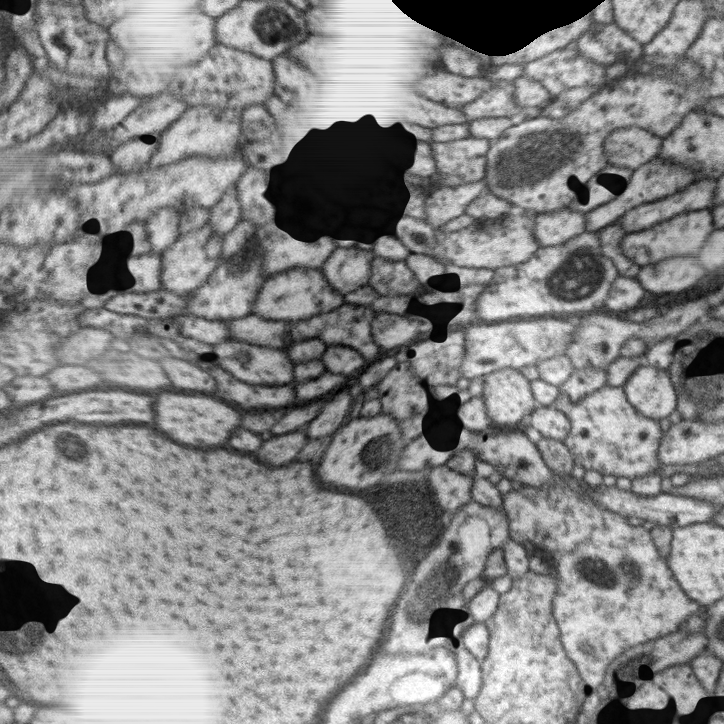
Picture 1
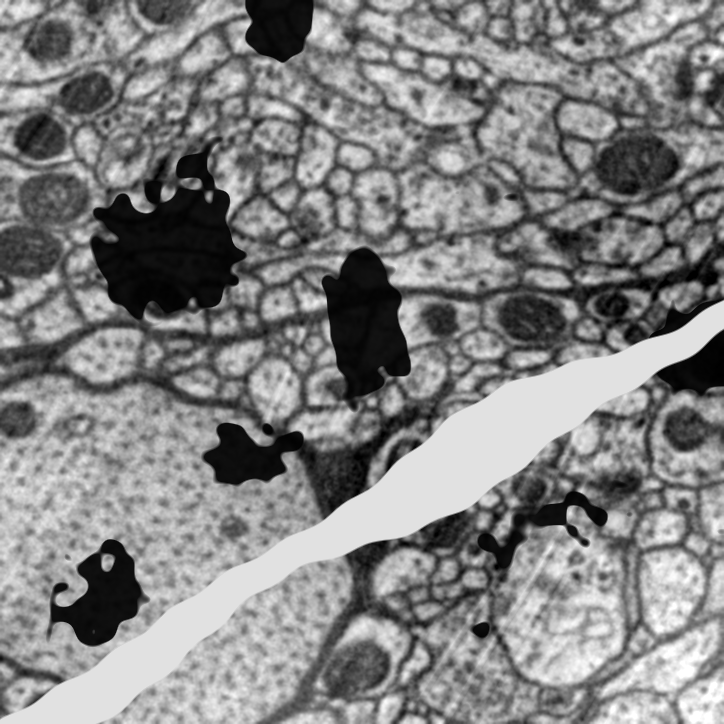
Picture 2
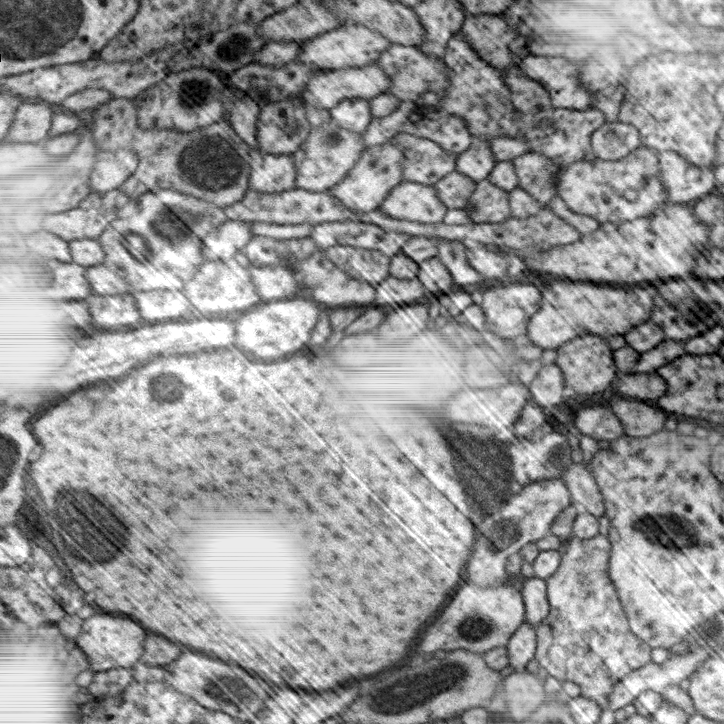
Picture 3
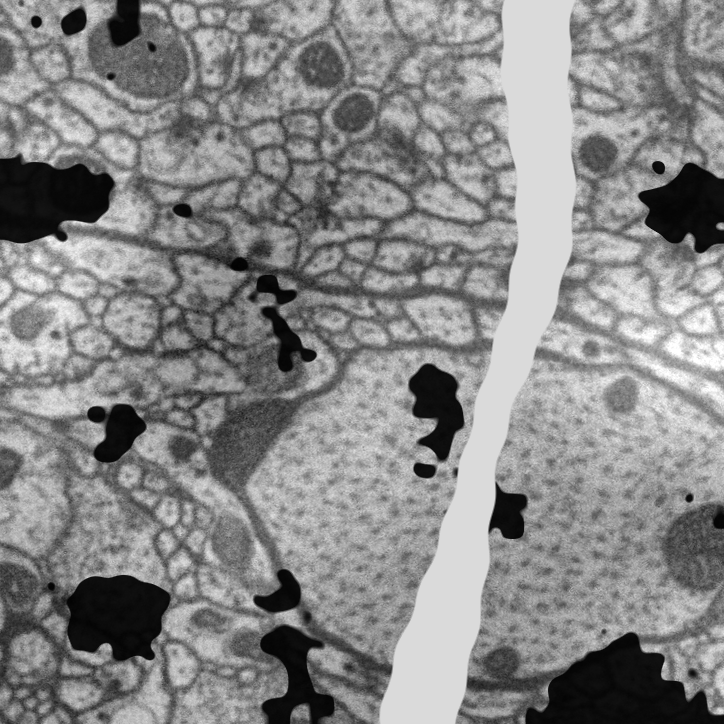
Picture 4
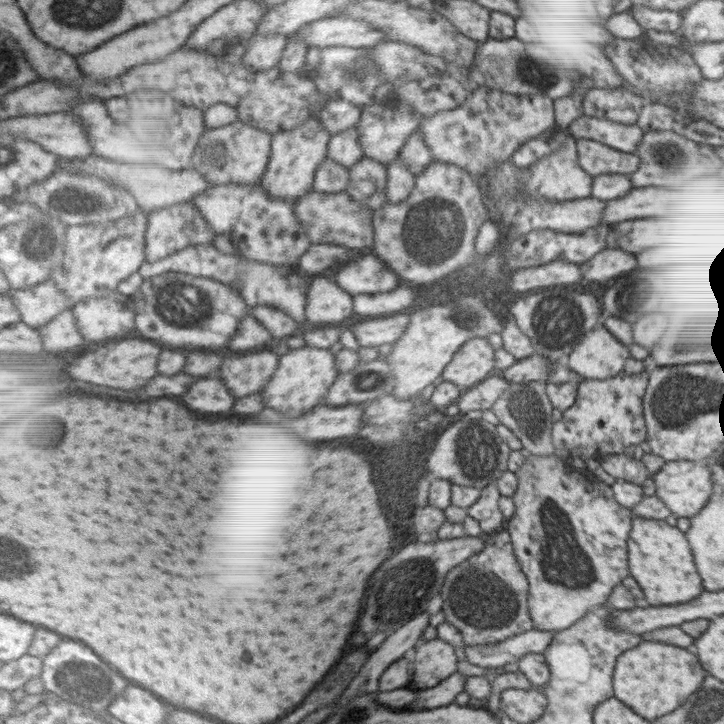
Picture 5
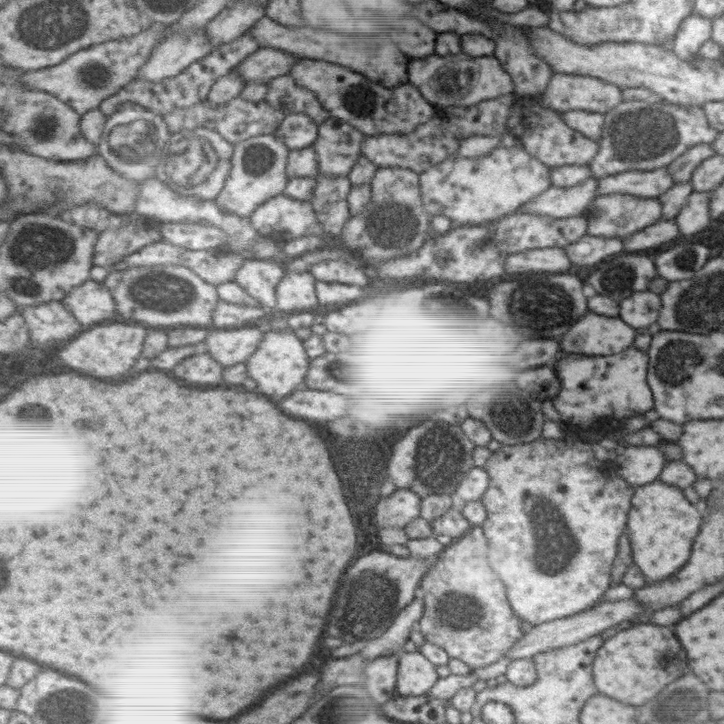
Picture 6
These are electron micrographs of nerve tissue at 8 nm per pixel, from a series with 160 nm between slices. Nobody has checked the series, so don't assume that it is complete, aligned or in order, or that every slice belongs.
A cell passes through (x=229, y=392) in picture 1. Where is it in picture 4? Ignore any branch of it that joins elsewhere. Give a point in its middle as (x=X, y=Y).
(x=374, y=281)

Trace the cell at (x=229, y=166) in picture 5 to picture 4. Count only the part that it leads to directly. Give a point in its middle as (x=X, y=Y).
(x=468, y=173)

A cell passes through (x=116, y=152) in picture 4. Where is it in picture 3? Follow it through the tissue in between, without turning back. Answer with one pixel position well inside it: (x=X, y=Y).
(x=683, y=182)

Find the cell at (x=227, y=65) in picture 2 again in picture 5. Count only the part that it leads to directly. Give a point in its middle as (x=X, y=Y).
(x=328, y=32)

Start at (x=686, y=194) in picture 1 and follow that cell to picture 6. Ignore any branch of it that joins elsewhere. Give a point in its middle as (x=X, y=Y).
(x=560, y=203)

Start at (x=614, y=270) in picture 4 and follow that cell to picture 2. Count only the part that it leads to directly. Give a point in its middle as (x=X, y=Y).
(x=84, y=260)

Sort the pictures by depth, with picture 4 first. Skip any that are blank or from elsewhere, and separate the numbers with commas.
4, 1, 3, 2, 6, 5

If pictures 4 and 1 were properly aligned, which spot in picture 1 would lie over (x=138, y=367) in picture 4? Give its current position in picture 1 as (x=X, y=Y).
(x=511, y=443)

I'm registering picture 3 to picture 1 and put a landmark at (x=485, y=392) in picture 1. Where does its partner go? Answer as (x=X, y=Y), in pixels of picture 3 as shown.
(x=573, y=360)

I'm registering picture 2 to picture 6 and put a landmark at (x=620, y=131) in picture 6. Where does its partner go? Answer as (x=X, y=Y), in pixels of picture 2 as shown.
(x=613, y=158)

